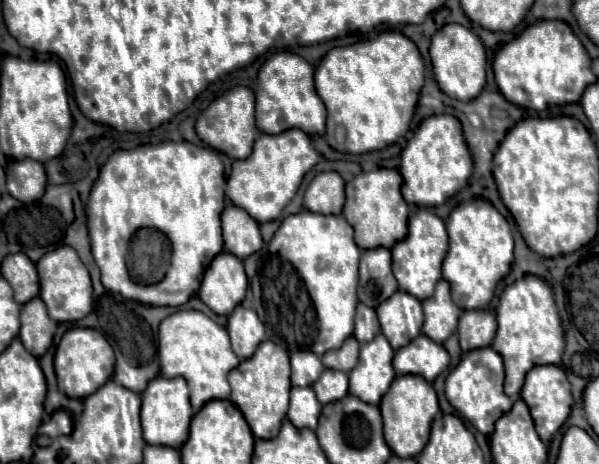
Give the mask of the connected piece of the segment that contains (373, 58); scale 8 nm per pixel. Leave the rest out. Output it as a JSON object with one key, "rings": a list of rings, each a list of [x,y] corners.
{"rings":[[[383,32],[373,40],[357,42],[345,48],[331,48],[315,70],[315,88],[327,106],[325,140],[331,148],[349,154],[383,150],[397,142],[409,130],[411,118],[423,86],[425,64],[417,46],[401,32]]]}

